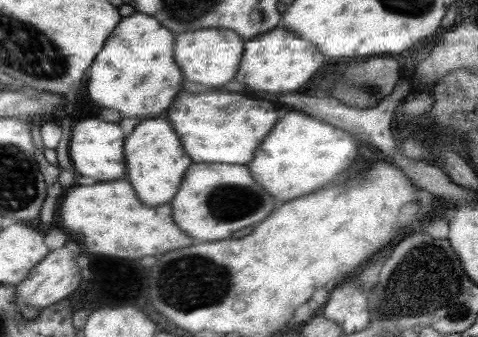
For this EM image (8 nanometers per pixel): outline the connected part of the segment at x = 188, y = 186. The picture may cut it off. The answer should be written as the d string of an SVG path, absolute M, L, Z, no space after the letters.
M193 161L190 169L184 176L183 185L180 186L176 199L172 199L170 205L172 205L175 223L179 225L182 231L187 232L192 239L199 242L228 239L234 231L266 219L276 209L276 205L280 207L282 203L274 201L270 197L270 193L266 193L262 189L262 185L256 183L256 179L247 165L209 164Z

